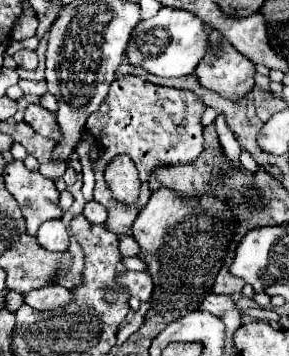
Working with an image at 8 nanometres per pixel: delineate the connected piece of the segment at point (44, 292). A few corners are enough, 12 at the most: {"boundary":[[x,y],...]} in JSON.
{"boundary":[[61,285],[25,293],[25,303],[41,311],[71,301],[69,289]]}

